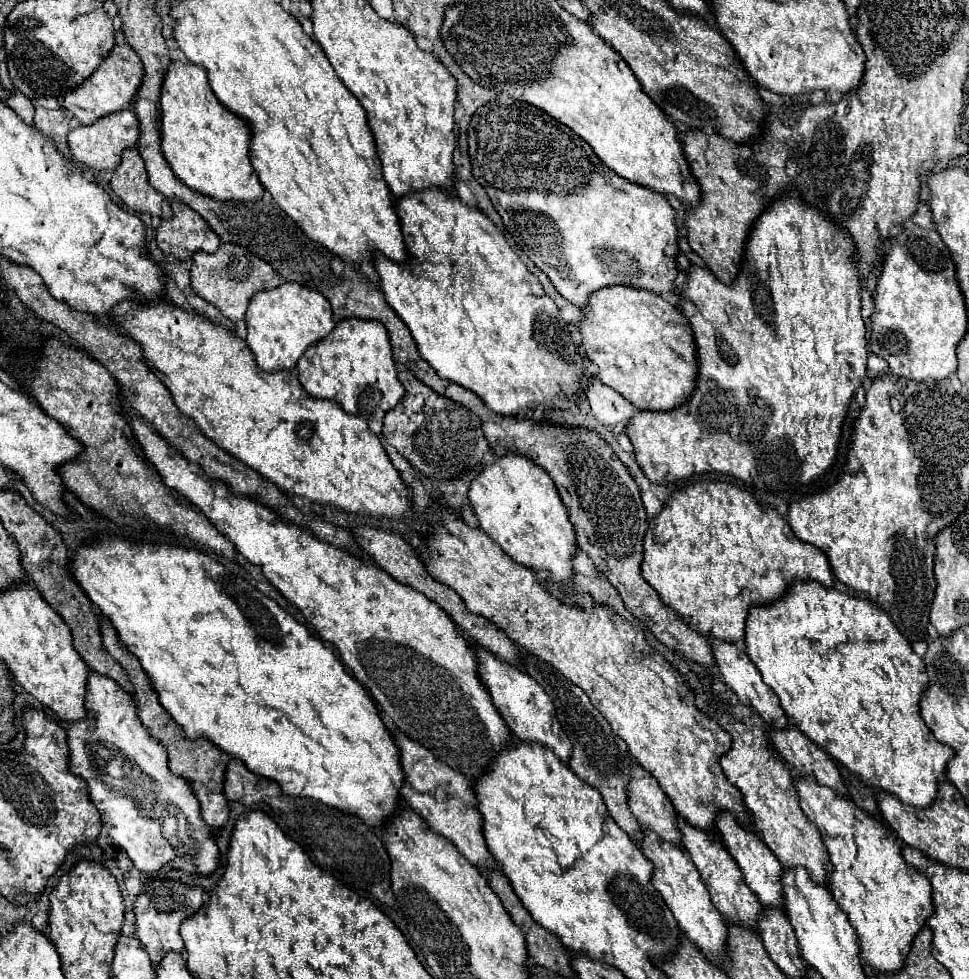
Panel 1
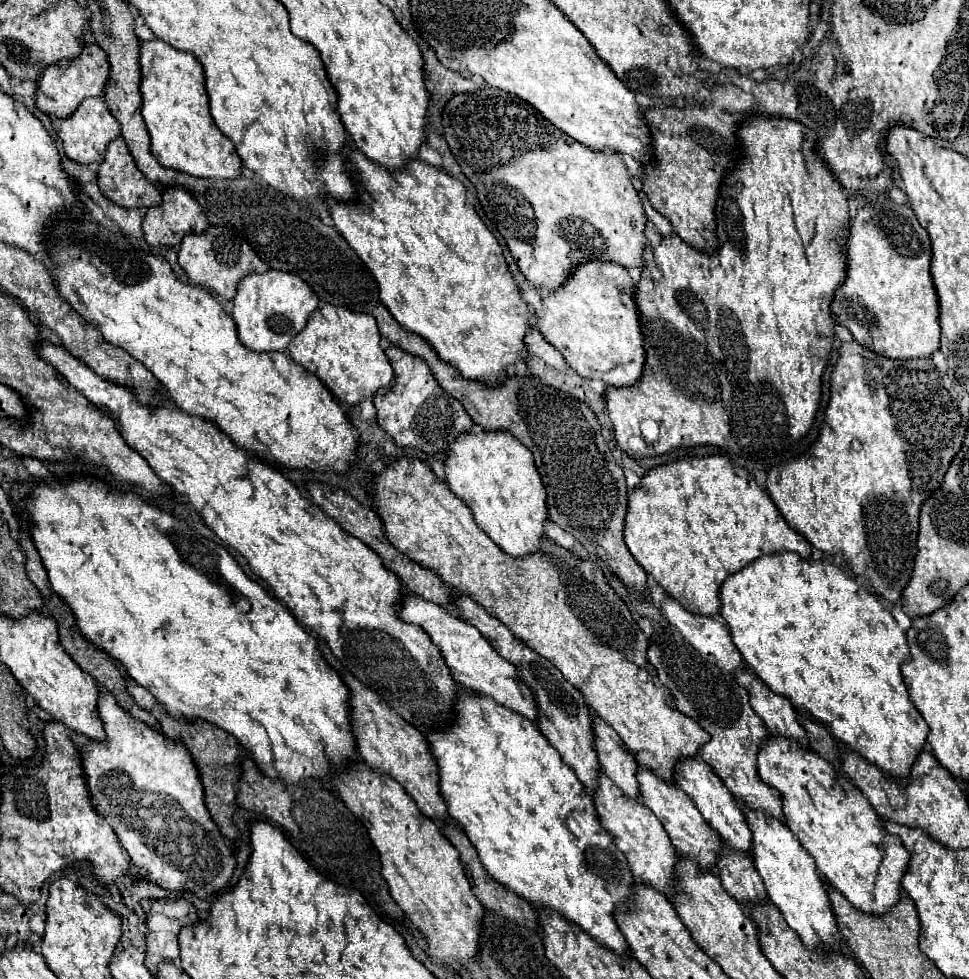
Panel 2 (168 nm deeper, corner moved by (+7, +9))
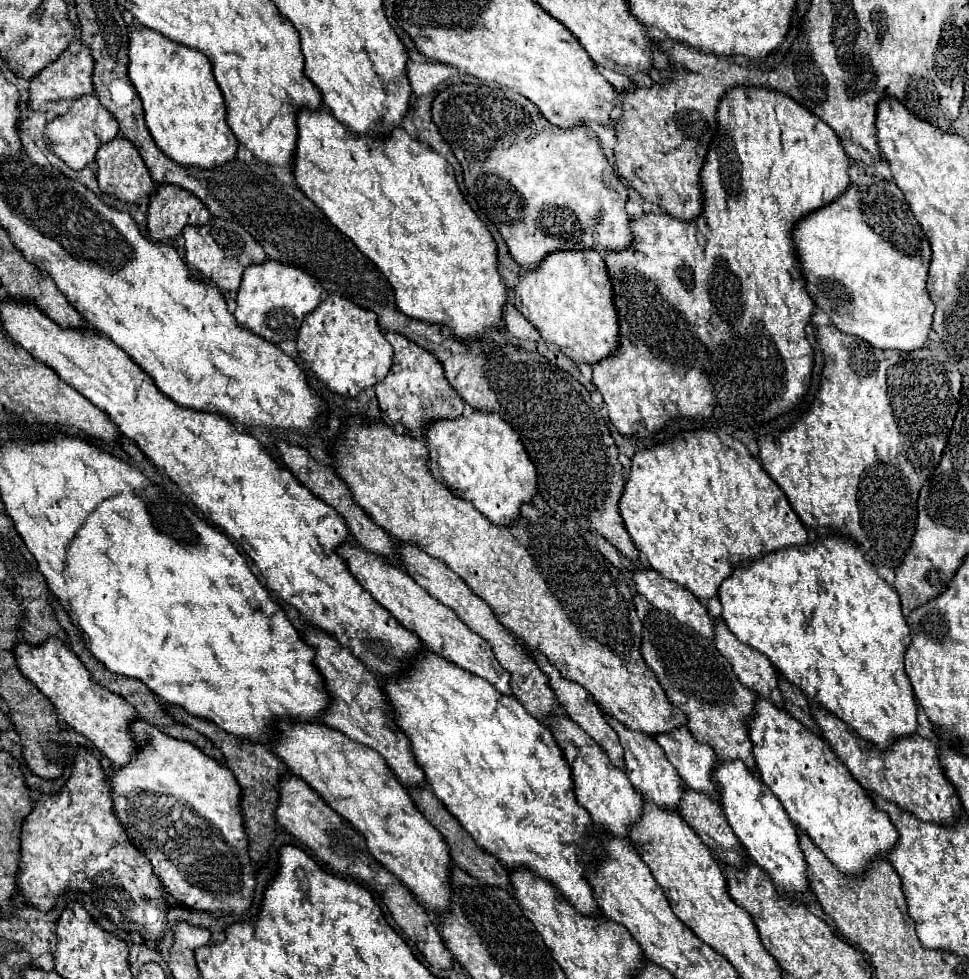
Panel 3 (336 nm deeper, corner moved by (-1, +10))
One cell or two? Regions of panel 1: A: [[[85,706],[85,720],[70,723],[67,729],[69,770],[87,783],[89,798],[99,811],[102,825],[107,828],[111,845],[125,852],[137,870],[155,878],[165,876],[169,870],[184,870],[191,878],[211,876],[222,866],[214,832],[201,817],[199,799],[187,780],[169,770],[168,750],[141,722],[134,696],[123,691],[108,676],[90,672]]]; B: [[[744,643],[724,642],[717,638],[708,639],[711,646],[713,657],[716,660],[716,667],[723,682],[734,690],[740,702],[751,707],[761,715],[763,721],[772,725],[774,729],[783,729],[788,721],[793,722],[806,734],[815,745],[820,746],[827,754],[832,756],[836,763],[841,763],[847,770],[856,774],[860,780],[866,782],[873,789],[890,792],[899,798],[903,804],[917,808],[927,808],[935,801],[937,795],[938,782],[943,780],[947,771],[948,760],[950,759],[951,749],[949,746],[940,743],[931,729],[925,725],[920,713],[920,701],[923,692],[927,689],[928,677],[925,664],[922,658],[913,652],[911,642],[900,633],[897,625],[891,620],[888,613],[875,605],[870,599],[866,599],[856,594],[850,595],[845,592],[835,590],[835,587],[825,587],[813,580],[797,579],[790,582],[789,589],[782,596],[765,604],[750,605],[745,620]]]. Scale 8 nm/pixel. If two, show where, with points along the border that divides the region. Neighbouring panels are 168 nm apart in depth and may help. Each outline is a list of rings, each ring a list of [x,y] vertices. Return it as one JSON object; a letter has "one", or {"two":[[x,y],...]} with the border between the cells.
{"A":"one","B":{"two":[[743,644],[743,650],[760,673],[762,681],[777,696],[780,707],[788,720]]}}

